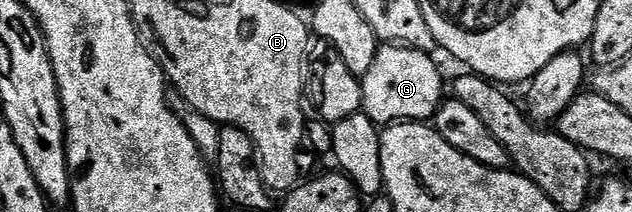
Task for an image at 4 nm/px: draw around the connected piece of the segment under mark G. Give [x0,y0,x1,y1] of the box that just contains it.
[362,45,444,125]

